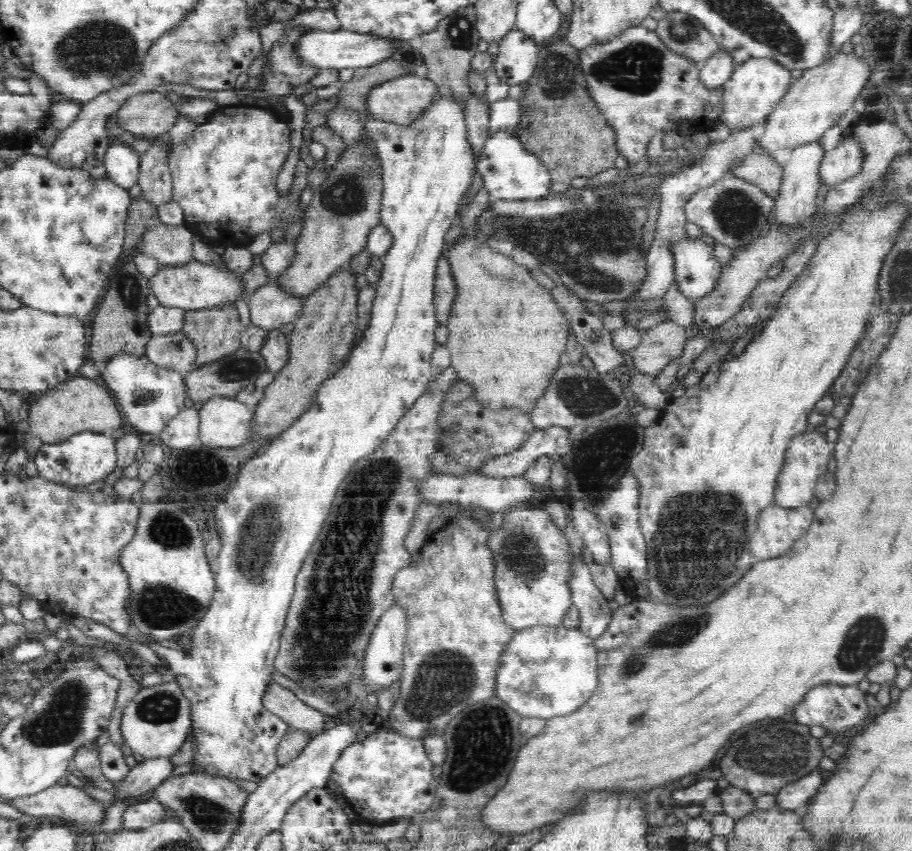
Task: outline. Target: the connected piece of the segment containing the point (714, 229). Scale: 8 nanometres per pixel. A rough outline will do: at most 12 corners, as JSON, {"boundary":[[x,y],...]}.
{"boundary":[[730,174],[684,204],[716,243],[742,248],[775,200]]}

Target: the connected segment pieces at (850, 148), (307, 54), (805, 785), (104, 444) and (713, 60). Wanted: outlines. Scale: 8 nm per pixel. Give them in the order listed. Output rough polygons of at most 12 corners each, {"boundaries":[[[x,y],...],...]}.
{"boundaries":[[[848,132],[825,152],[819,178],[829,189],[856,176],[862,143]],[[348,29],[310,30],[296,46],[303,66],[357,69],[399,44]],[[822,770],[783,786],[777,807],[800,808],[822,788]],[[109,434],[43,443],[32,459],[44,479],[88,489],[116,470]],[[720,49],[701,63],[700,82],[720,89],[736,65]]]}

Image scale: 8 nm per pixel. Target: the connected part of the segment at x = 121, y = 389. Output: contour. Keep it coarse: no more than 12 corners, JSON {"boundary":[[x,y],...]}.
{"boundary":[[120,354],[101,378],[155,437],[183,410],[184,374]]}

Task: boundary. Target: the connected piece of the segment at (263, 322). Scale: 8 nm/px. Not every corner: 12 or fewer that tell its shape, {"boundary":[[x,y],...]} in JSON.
{"boundary":[[276,282],[247,300],[252,324],[270,332],[293,323],[306,297]]}

